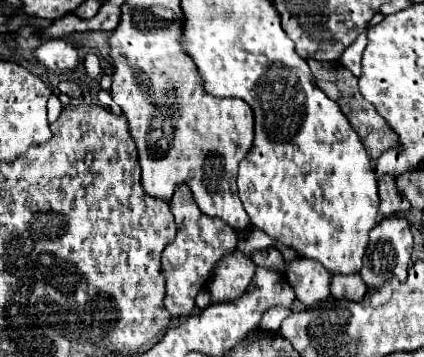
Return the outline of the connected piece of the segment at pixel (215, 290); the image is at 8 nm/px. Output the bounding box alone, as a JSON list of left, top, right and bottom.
[209,250,257,302]

